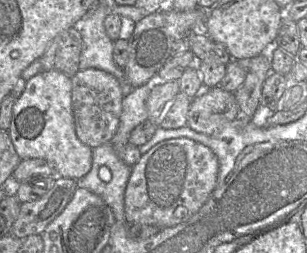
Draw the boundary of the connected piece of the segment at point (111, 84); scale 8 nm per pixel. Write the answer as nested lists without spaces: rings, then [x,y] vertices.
[[[101,69],[79,70],[72,77],[72,108],[78,138],[92,149],[108,143],[115,135],[122,113],[123,93],[117,78]]]

